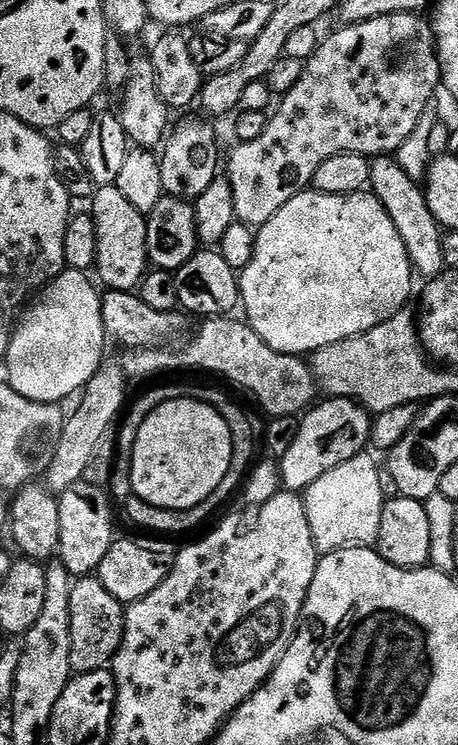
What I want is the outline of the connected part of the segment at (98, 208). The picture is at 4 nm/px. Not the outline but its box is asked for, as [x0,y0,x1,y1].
[90,186,149,292]

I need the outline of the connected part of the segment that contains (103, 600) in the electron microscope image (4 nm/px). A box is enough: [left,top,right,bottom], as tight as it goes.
[70,575,125,673]

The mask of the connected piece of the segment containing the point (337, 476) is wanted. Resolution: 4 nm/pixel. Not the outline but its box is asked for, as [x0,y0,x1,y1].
[302,454,385,553]

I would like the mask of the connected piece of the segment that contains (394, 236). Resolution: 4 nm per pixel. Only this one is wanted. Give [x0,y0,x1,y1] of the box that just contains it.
[238,190,414,357]

